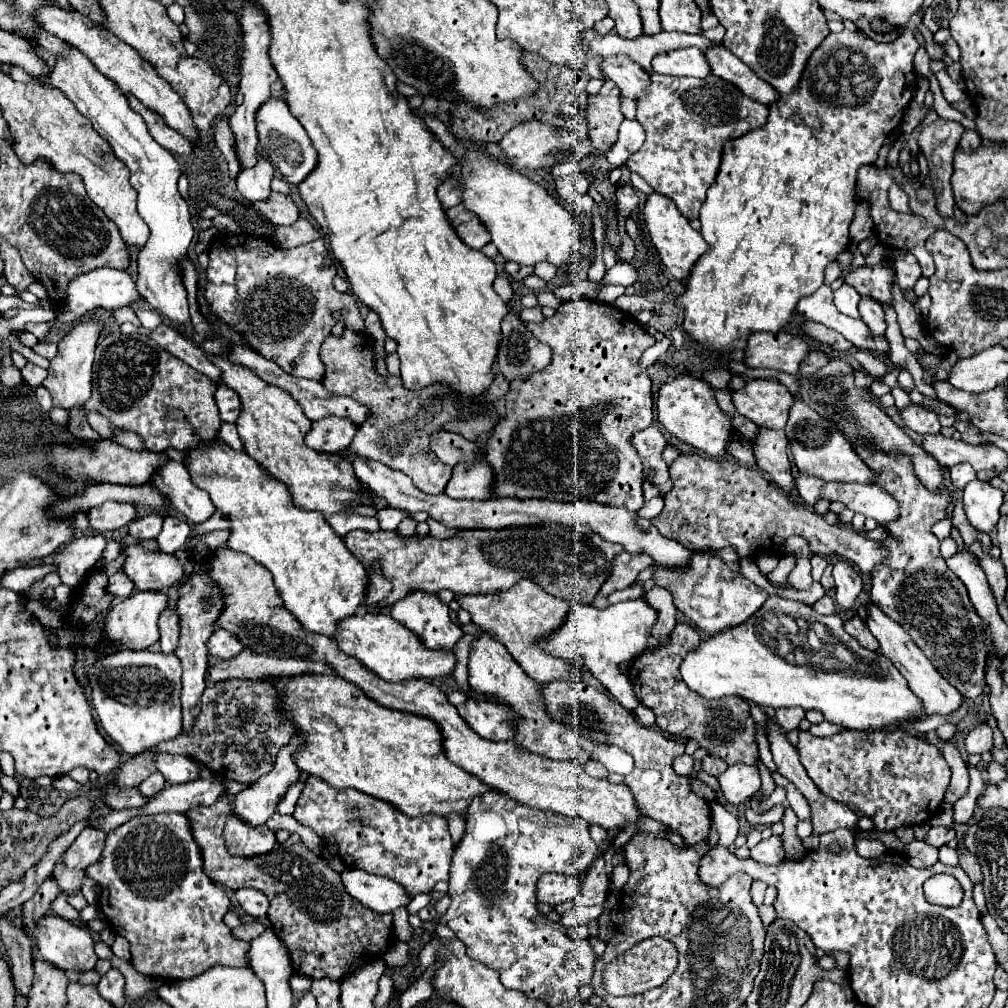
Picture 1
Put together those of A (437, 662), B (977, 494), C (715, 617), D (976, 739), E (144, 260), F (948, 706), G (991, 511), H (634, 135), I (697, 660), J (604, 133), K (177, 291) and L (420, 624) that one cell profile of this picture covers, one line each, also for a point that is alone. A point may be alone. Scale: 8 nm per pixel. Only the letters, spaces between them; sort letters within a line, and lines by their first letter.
A
B G
C
D
E K
F
H
I
J
L

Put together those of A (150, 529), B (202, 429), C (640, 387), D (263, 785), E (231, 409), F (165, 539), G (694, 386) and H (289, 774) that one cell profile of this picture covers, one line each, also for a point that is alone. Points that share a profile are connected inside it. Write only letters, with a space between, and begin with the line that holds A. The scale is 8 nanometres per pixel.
A
B
C
D H
E
F
G

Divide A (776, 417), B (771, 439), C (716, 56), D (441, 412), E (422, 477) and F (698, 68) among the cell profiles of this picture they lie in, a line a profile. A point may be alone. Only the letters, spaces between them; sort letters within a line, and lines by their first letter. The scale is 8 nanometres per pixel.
A
B
C
D E
F

